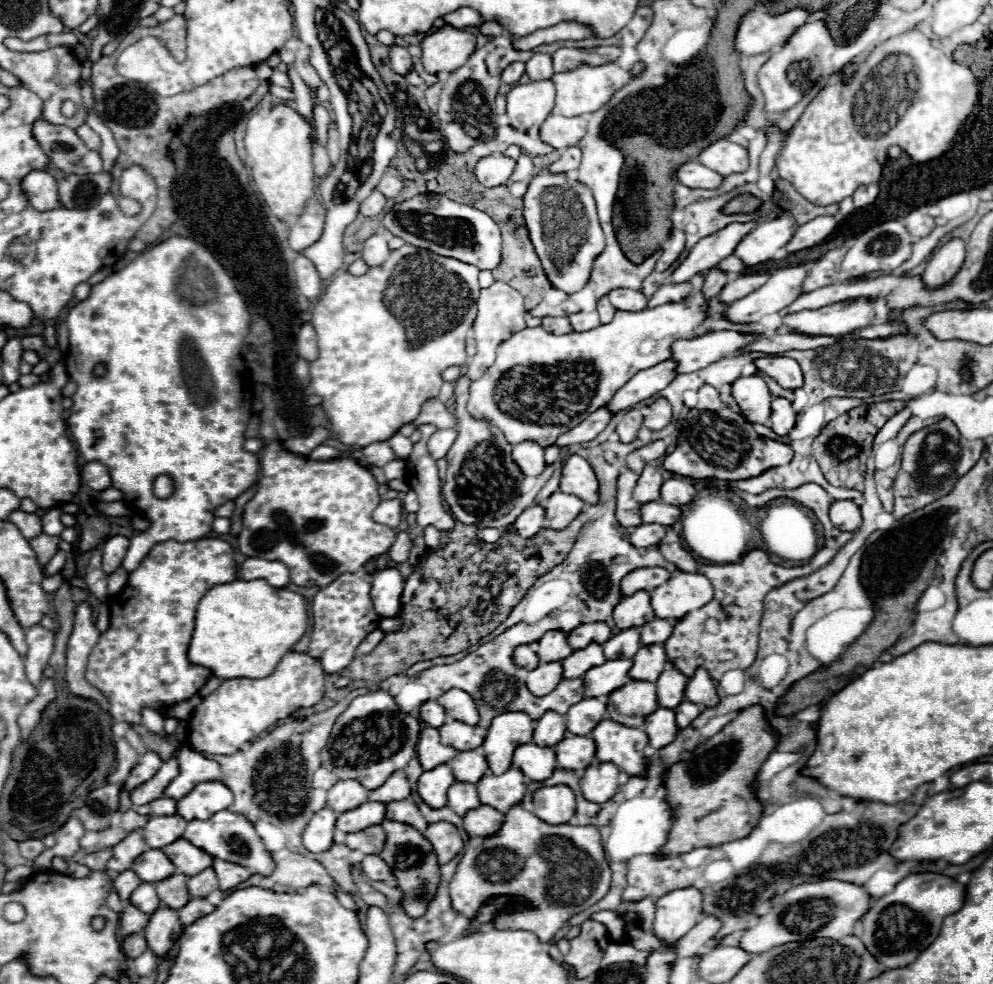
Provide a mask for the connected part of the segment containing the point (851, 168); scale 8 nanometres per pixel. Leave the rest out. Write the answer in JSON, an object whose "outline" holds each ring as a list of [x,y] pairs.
{"outline":[[[917,29],[907,31],[877,45],[865,63],[861,63],[849,85],[831,81],[819,91],[819,95],[807,105],[805,113],[793,125],[787,145],[777,159],[777,173],[787,179],[799,195],[815,205],[839,203],[859,185],[879,183],[881,169],[887,161],[887,149],[891,145],[899,145],[917,163],[941,157],[951,147],[955,135],[969,117],[977,95],[977,79],[969,67],[959,65],[941,49],[933,47],[925,33]]]}

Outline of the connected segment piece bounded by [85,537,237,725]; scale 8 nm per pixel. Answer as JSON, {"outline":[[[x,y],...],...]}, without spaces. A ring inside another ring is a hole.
{"outline":[[[205,537],[197,541],[163,541],[157,543],[147,557],[139,563],[135,571],[129,573],[129,581],[117,595],[111,597],[109,609],[111,609],[111,623],[105,633],[101,633],[97,645],[93,647],[87,663],[87,675],[85,679],[97,687],[107,699],[109,699],[109,713],[115,723],[127,723],[127,725],[139,725],[141,723],[141,711],[145,707],[151,707],[155,711],[165,711],[171,705],[183,703],[199,693],[199,689],[207,683],[207,679],[213,675],[209,667],[195,665],[189,661],[189,641],[193,635],[193,621],[195,621],[195,609],[201,597],[215,585],[231,583],[237,579],[237,563],[233,549],[227,541],[217,537]],[[161,669],[171,669],[171,681],[163,679]]]}

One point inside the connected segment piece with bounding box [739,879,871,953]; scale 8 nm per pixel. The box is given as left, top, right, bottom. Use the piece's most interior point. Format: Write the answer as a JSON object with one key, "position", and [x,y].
{"position":[829,908]}

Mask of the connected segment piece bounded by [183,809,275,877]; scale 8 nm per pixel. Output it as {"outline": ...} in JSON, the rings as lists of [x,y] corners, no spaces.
{"outline":[[[229,809],[215,813],[207,821],[199,821],[199,819],[189,821],[187,829],[183,833],[183,839],[193,843],[195,847],[203,849],[211,857],[217,857],[217,859],[223,859],[223,861],[229,861],[229,863],[235,863],[241,867],[249,867],[253,873],[259,873],[263,877],[271,875],[275,869],[275,859],[271,857],[263,839],[257,835],[255,825],[251,821],[247,821],[243,815],[233,813]]]}

